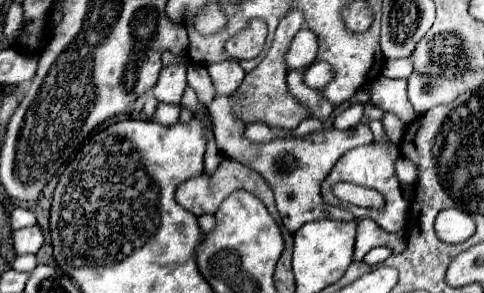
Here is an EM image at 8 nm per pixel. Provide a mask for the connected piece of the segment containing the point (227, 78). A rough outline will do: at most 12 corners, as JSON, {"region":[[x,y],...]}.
{"region":[[236,60],[210,64],[218,94],[230,96],[246,76]]}

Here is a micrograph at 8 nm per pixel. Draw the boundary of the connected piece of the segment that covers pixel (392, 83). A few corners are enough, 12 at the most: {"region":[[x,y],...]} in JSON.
{"region":[[378,76],[370,102],[404,124],[416,118],[406,80]]}

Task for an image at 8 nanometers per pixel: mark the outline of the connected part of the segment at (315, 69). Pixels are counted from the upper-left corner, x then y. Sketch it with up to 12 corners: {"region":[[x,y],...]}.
{"region":[[320,60],[304,74],[306,84],[318,90],[334,78],[334,68]]}

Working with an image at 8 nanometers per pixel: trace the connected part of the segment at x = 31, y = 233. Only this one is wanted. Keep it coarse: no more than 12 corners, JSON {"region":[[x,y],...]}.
{"region":[[40,226],[14,230],[16,254],[36,254],[44,244]]}

